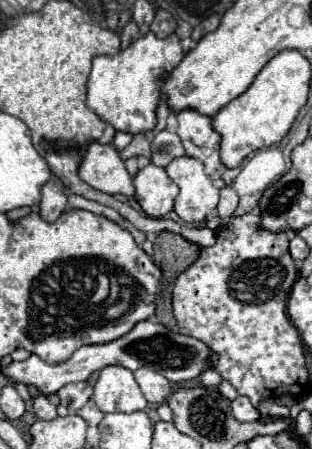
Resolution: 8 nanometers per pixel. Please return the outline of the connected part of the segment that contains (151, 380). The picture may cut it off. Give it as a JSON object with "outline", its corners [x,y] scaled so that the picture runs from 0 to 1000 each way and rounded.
{"outline":[[[465,817],[439,822],[433,844],[478,898],[522,898],[548,875],[548,853],[529,840],[516,840],[516,831],[503,826],[484,826]]]}

